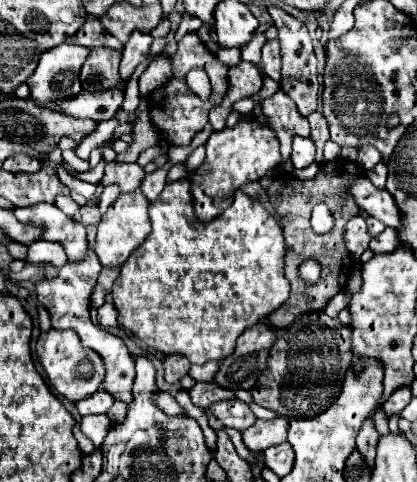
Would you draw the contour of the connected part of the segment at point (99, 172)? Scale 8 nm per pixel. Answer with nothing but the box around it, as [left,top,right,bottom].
[65,160,105,185]

